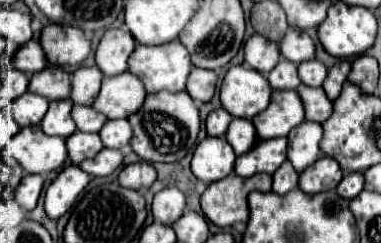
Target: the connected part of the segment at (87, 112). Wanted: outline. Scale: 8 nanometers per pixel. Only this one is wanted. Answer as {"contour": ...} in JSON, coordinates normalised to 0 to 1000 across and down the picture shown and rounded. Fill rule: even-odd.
{"contour":[[[197,428],[186,477],[192,477],[192,494],[213,543],[260,543],[270,527],[270,510],[281,502],[281,477],[255,461],[244,436]]]}

